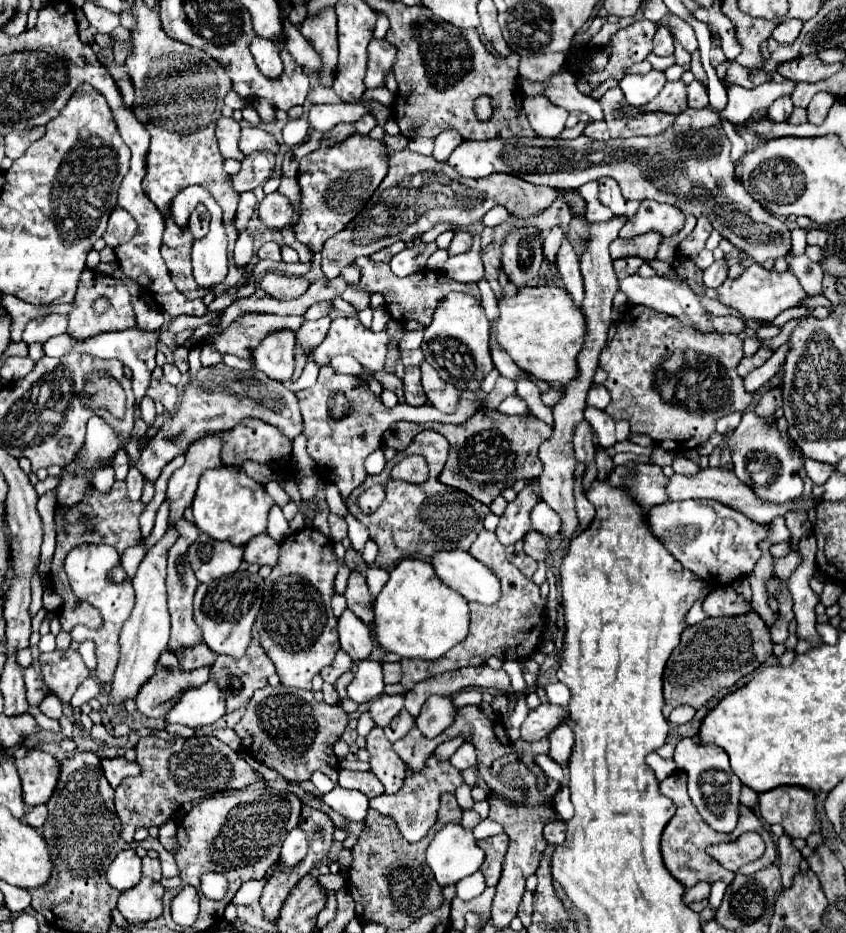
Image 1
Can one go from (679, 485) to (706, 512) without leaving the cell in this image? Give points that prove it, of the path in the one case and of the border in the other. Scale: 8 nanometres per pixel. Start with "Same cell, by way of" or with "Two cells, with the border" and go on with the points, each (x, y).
Two cells, with the border (668, 501), (680, 502), (695, 499), (720, 502), (744, 514), (744, 517), (749, 518), (753, 522), (768, 525)

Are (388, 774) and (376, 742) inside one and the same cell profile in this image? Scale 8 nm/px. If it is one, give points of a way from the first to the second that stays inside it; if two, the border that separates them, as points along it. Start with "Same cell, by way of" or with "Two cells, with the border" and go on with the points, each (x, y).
Same cell, by way of (389, 773)

